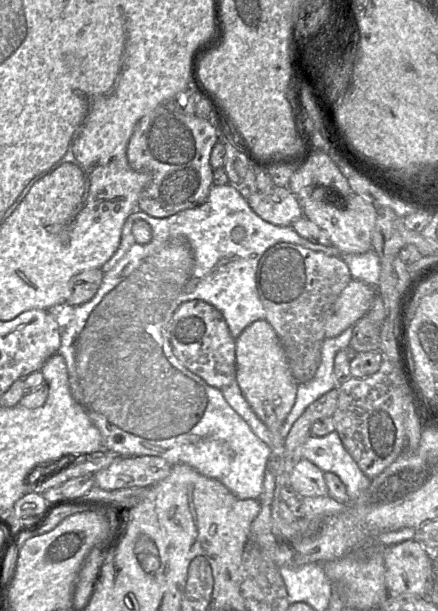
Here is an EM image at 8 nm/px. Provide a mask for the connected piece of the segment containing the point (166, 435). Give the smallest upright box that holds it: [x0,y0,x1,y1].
[59,184,381,499]

